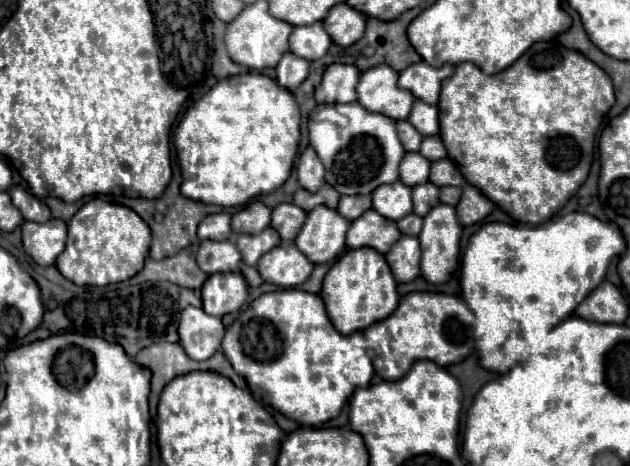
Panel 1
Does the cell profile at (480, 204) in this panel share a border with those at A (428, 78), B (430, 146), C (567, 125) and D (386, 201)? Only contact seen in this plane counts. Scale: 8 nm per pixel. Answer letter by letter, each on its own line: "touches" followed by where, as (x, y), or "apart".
A: apart
B: apart
C: touches (482, 193)
D: apart

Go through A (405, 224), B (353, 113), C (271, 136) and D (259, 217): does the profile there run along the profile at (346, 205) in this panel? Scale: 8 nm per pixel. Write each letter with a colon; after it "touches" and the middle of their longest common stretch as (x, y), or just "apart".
A: apart
B: touches (355, 194)
C: apart
D: apart

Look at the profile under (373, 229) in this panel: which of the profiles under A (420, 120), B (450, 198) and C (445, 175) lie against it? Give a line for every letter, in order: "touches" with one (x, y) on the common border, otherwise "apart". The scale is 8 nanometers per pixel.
A: apart
B: apart
C: apart

